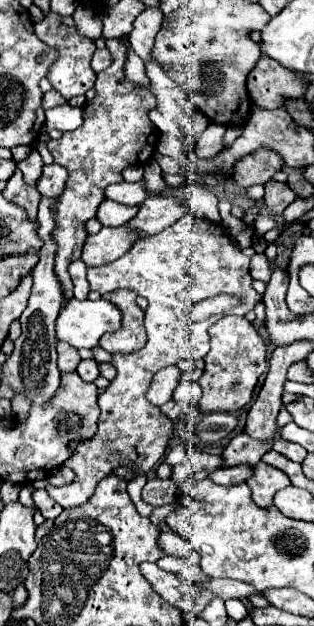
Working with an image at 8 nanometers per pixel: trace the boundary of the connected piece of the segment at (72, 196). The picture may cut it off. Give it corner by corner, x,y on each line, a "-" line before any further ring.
107,40
107,50
113,54
113,64
97,74
95,90
97,96
87,102
83,124
73,130
65,132
61,140
49,140
47,148
55,156
55,162
69,170
69,178
65,184
65,192
59,196
57,208
57,228
55,228
55,242
57,242
57,256
55,256
55,274
63,286
63,292
73,298
73,284
67,272
71,260
81,256
83,242
87,238
87,220
95,218
99,204
105,200
105,188
115,182
123,182
123,170
129,166
143,166
149,158
153,158
155,144
157,144
157,128
149,120
149,110
155,108
155,96
129,82
123,74
125,64
125,46
119,40

